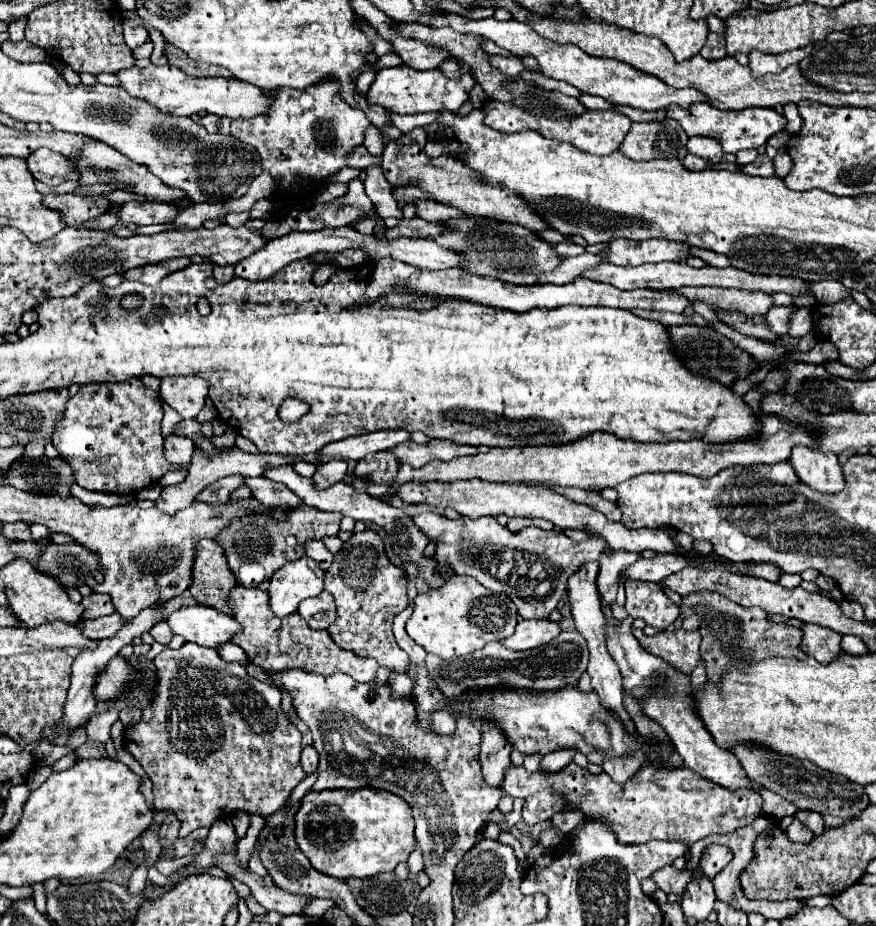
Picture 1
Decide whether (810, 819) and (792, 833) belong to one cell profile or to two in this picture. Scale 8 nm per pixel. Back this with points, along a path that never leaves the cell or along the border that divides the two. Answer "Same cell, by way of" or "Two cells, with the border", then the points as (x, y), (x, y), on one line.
Two cells, with the border (795, 819), (801, 821), (801, 823), (805, 825), (805, 827), (808, 830), (810, 830), (810, 832), (813, 832), (814, 837)

